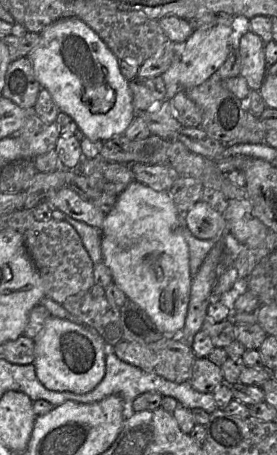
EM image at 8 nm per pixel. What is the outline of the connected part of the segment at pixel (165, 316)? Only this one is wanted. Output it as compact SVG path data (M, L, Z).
M137 181L119 195L113 209L106 214L101 228L102 261L111 270L113 282L138 304L164 336L177 336L183 330L190 301L193 278L190 273L189 246L183 235L182 212L168 191L157 191Z

